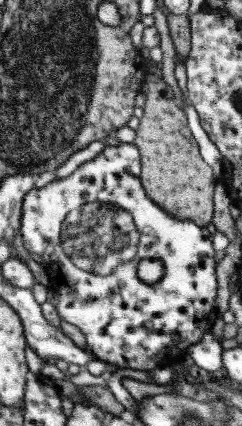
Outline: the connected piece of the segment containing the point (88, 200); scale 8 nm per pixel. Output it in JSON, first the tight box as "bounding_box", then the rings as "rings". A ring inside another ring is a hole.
{"bounding_box":[19,142,218,371],"rings":[[[116,142],[116,147],[104,146],[92,160],[80,164],[68,177],[53,180],[40,189],[30,189],[22,197],[19,233],[26,251],[30,255],[40,255],[50,279],[49,288],[58,293],[57,314],[62,321],[80,330],[87,349],[97,359],[118,368],[148,371],[157,365],[178,364],[189,345],[210,331],[218,318],[213,308],[217,281],[211,242],[213,234],[193,221],[166,215],[156,207],[144,195],[138,173],[140,161],[134,145]],[[142,257],[160,259],[164,263],[163,276],[152,285],[146,285],[136,277],[136,263]]]}

